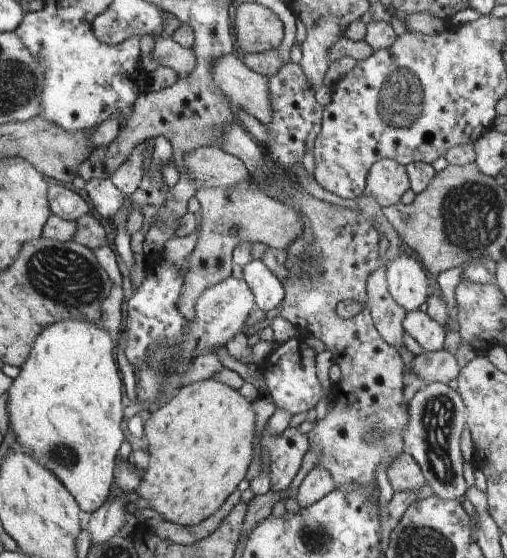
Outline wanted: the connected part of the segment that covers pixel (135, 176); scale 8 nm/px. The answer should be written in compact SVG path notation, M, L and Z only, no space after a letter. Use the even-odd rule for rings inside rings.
M153 138L145 139L144 143L137 143L130 151L129 158L125 160L125 163L113 172L110 180L126 196L132 194L140 186L143 174L144 151L145 148L152 147L154 143Z

